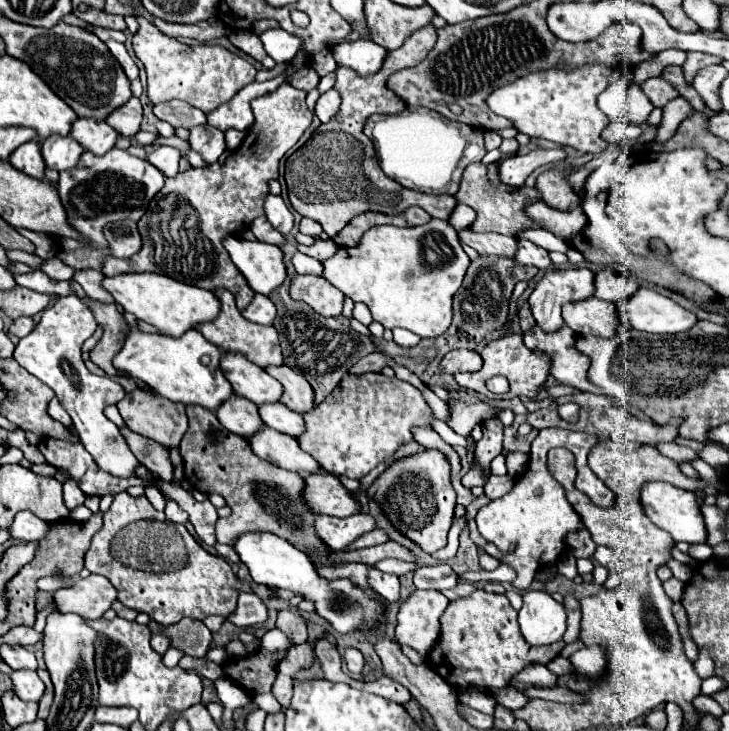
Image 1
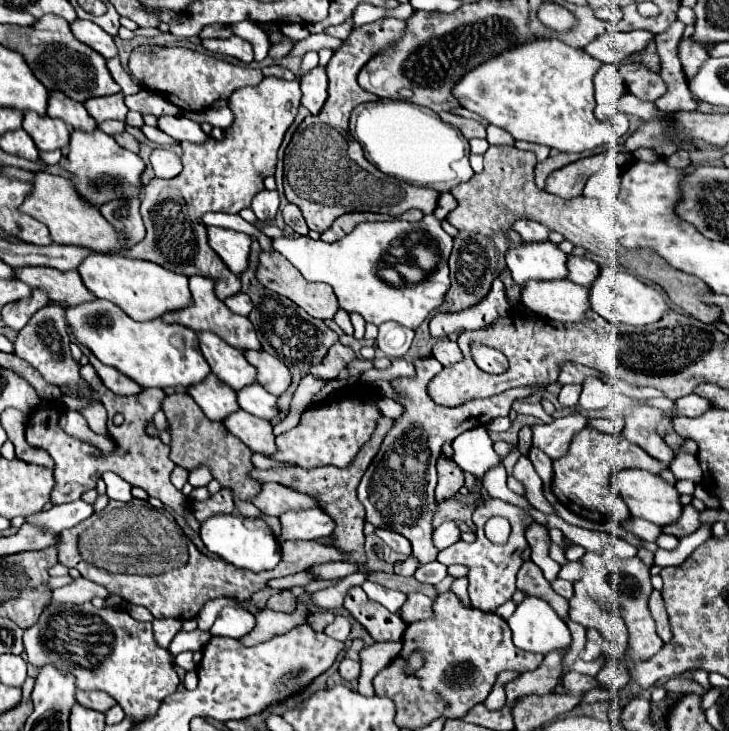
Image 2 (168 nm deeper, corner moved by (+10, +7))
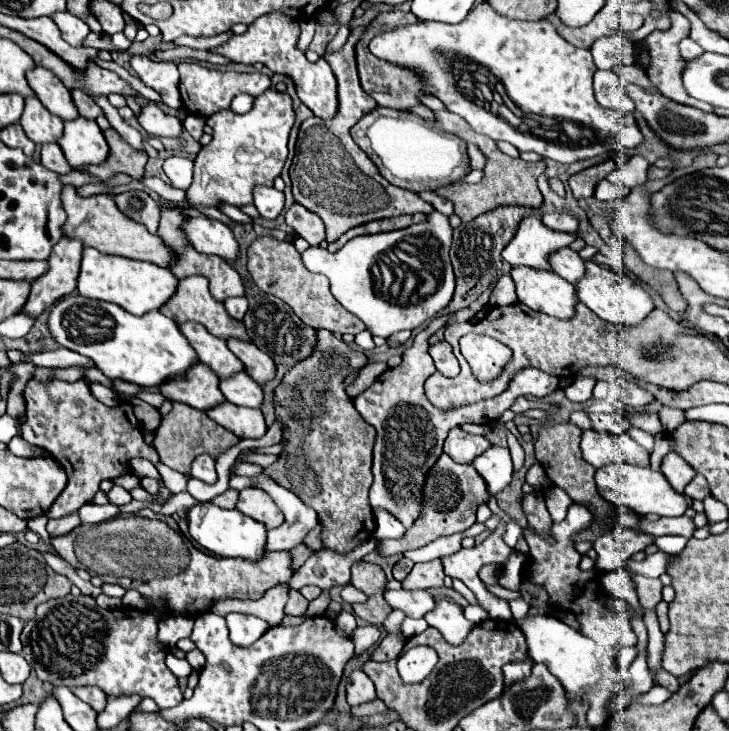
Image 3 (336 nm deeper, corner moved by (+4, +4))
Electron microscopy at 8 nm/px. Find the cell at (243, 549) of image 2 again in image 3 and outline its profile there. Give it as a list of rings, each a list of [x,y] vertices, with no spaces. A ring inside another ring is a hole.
[[[197,505],[187,511],[189,521],[189,535],[205,549],[215,553],[217,557],[239,557],[247,561],[259,561],[265,557],[265,545],[267,545],[267,527],[259,521],[243,515],[241,511],[233,509],[219,509],[215,505]]]

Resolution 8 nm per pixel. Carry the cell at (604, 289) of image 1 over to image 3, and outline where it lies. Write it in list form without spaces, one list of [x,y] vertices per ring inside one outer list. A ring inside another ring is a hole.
[[[559,249],[559,253],[551,255],[551,267],[557,275],[567,279],[569,283],[579,281],[585,275],[585,261],[573,249]]]

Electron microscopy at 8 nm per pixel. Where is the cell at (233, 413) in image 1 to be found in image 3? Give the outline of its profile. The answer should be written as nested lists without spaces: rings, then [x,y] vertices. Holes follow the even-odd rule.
[[[203,363],[195,365],[187,377],[165,381],[159,389],[167,399],[187,403],[201,411],[209,411],[225,403],[225,395],[219,389],[219,377]]]

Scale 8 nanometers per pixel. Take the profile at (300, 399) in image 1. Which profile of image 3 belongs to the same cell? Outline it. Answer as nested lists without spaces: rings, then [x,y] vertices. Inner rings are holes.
[[[227,339],[227,345],[243,361],[247,375],[255,383],[265,385],[277,377],[277,365],[273,363],[273,359],[261,349],[257,349],[253,343],[239,341],[239,339]]]

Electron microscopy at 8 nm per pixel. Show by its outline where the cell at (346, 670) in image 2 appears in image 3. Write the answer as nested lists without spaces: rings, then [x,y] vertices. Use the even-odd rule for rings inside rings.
[[[355,669],[347,679],[347,701],[349,705],[359,705],[375,699],[375,687],[363,669]]]

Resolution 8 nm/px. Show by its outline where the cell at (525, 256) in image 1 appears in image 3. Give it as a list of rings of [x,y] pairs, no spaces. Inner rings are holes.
[[[545,213],[541,217],[543,225],[547,225],[553,231],[561,233],[575,233],[577,231],[577,219],[569,213]]]

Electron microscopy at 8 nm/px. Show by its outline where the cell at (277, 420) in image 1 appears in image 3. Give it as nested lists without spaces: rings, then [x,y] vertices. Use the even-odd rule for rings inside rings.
[[[239,373],[231,379],[223,379],[221,391],[229,403],[251,407],[251,409],[261,409],[265,399],[263,389],[255,381],[251,381],[247,373]]]

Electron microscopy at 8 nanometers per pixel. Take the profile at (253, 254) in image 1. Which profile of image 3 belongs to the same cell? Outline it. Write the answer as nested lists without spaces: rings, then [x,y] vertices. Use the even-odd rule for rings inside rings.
[[[191,217],[183,223],[183,229],[197,251],[219,255],[229,263],[235,263],[239,259],[239,243],[233,231],[221,221],[209,217]]]

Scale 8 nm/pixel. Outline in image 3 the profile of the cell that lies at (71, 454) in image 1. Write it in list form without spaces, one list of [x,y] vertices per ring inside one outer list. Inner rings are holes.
[[[85,379],[75,383],[37,383],[29,381],[25,387],[27,401],[27,419],[21,427],[21,437],[31,445],[47,449],[51,457],[65,469],[67,487],[55,499],[51,509],[47,511],[49,519],[59,519],[75,513],[81,505],[93,501],[95,493],[103,479],[117,479],[131,471],[131,461],[135,457],[149,459],[153,465],[159,463],[159,455],[155,447],[145,443],[139,421],[133,411],[127,417],[123,405],[109,407],[93,397],[91,387]]]

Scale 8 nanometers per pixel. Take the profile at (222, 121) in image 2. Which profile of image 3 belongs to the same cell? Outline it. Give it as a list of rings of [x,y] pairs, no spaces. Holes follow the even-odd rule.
[[[237,95],[237,97],[233,99],[233,103],[231,103],[231,111],[235,111],[235,113],[245,113],[245,111],[251,109],[251,105],[253,105],[253,97],[251,97],[251,95]]]

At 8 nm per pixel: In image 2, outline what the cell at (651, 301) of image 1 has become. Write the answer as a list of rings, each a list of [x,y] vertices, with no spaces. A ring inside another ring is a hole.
[[[603,266],[595,282],[589,286],[589,304],[599,316],[607,318],[613,324],[629,324],[629,326],[645,326],[657,322],[669,308],[661,294],[637,280],[633,274],[617,270],[617,266]]]

